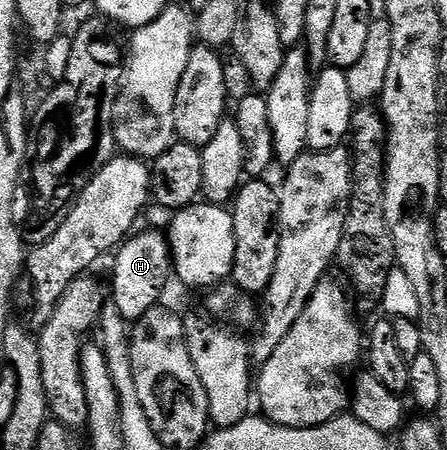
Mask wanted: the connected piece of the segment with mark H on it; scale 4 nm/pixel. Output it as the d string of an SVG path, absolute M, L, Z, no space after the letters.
M163 231L160 232L140 232L129 235L128 239L115 249L114 257L116 261L112 264L112 288L110 284L110 303L118 310L118 314L125 322L135 322L146 314L146 310L157 307L164 296L164 287L168 284L168 279L174 276L171 246L168 237Z

